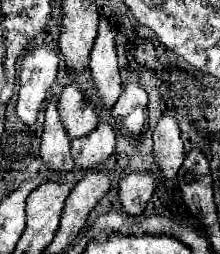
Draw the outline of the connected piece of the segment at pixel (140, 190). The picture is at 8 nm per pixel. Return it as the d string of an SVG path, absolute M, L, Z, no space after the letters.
M138 171L138 173L130 173L124 179L120 179L118 191L120 191L122 209L130 215L142 213L146 203L156 191L156 185L158 183L152 171Z

